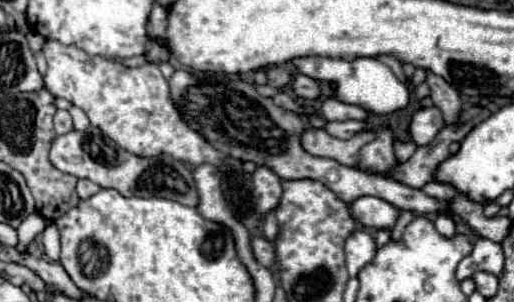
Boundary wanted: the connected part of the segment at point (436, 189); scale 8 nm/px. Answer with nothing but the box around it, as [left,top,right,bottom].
[422,181,456,201]

